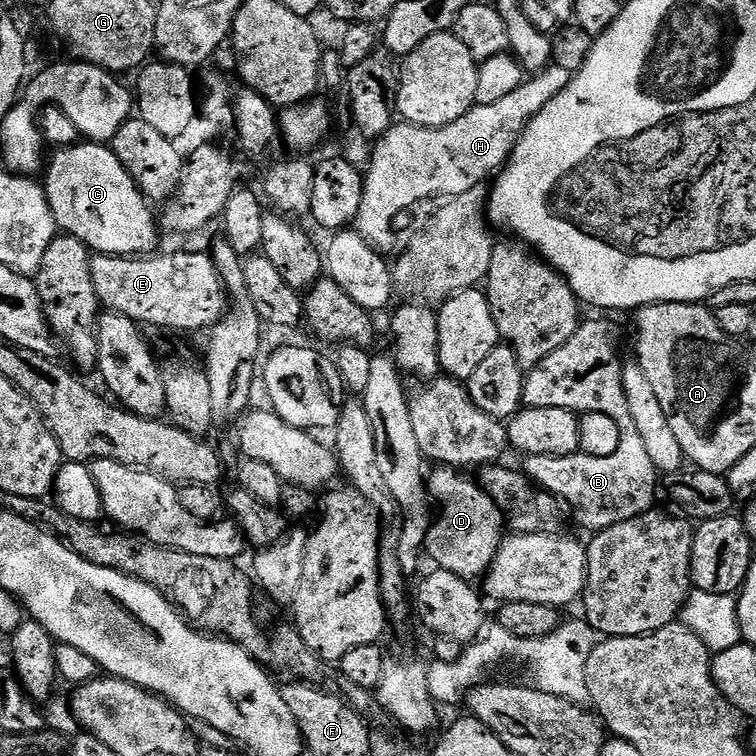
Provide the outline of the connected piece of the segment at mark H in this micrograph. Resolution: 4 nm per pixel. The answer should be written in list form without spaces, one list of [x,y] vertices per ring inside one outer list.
[[[554,63],[548,65],[543,72],[525,79],[512,94],[499,99],[490,105],[476,104],[469,112],[462,114],[458,122],[441,128],[423,128],[417,124],[407,122],[397,123],[388,129],[388,133],[375,141],[372,152],[372,161],[366,168],[364,179],[364,194],[362,206],[356,215],[354,230],[381,254],[395,246],[396,240],[392,237],[392,223],[403,214],[407,208],[420,204],[423,200],[432,200],[435,196],[451,198],[458,194],[466,194],[466,190],[474,190],[474,186],[484,184],[487,176],[495,177],[507,165],[512,147],[516,145],[524,128],[543,108],[548,105],[572,81],[573,73],[562,69]]]

